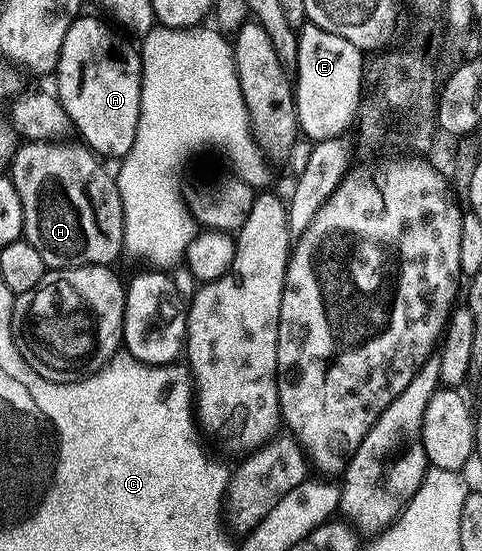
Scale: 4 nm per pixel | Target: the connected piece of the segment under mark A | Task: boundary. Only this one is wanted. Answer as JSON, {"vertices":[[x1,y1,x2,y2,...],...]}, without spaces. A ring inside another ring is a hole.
{"vertices":[[75,18,68,36,64,36,56,71,56,97,66,109,69,125,78,129,77,137,85,145,106,160,121,160,132,148,142,95,139,47,125,42,123,35,114,30,109,30,98,18]]}

